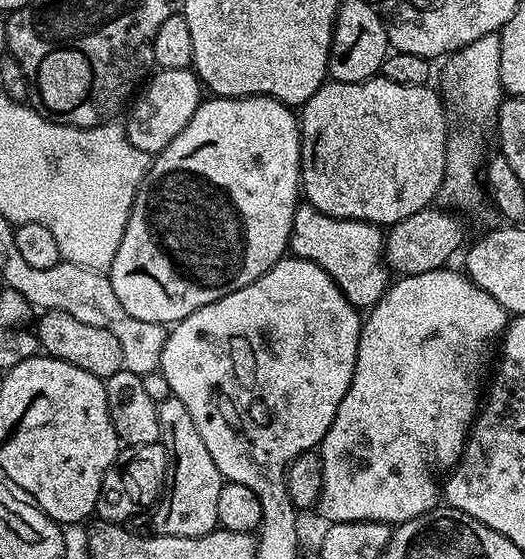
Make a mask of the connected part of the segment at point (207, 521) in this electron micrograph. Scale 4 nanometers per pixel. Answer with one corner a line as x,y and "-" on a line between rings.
168,398
157,404
159,413
160,444
167,453
167,473
165,474
165,490
152,508
152,530
158,535
171,537
203,537
207,533
218,530
217,514
219,513
219,489
223,482
215,461
211,461
211,453
207,445
203,445
203,437
199,437
199,429
195,429
195,420
187,413
187,405
175,398

